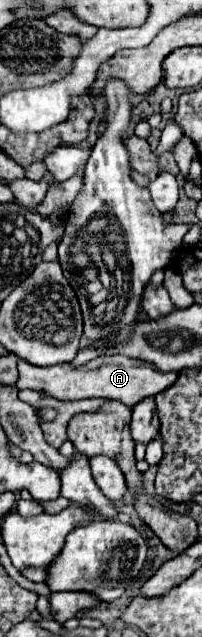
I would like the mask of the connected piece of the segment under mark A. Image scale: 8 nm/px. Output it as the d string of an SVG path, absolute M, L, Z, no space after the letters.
M102 355L96 357L82 367L74 367L72 363L58 363L52 367L36 367L26 361L18 361L18 389L34 389L42 391L50 397L64 399L64 401L76 401L76 399L86 399L86 397L104 397L104 399L118 399L128 407L134 407L146 397L154 397L160 391L168 389L176 379L178 373L170 371L164 373L156 365L140 359L130 359L126 355Z

